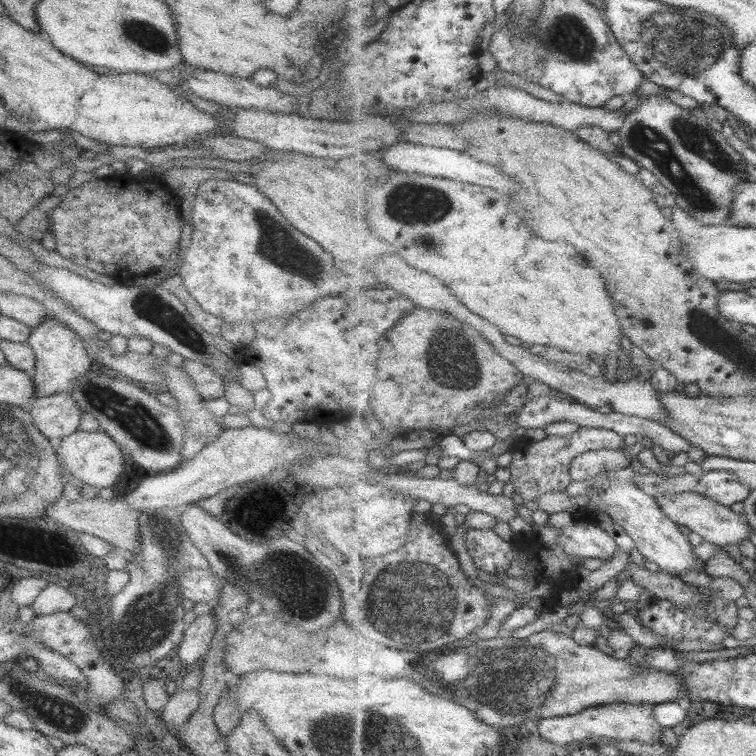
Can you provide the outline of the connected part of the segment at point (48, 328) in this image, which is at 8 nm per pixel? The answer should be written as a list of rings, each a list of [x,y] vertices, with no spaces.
[[[46,316],[37,326],[32,328],[26,343],[34,352],[35,367],[29,373],[34,382],[36,396],[67,393],[74,378],[87,373],[94,367],[93,360],[87,354],[84,342],[70,328],[63,326],[50,316]]]

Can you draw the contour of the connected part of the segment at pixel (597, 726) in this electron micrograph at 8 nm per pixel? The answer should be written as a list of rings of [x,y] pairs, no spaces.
[[[614,703],[613,705],[586,709],[580,714],[570,715],[569,717],[545,718],[538,722],[537,732],[547,741],[564,747],[573,745],[575,742],[582,742],[590,737],[659,744],[661,743],[661,736],[663,736],[661,728],[661,724],[655,718],[655,707],[653,704]]]

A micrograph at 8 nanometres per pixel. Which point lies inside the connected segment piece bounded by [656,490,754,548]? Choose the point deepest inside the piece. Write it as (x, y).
(716, 523)

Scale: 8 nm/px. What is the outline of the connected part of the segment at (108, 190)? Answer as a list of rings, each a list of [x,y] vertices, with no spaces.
[[[127,172],[116,173],[108,177],[92,178],[89,182],[84,183],[75,188],[69,188],[67,193],[61,196],[61,202],[59,206],[56,206],[50,216],[50,230],[51,234],[55,237],[55,250],[57,254],[64,259],[70,260],[76,265],[84,266],[91,271],[103,274],[103,276],[109,276],[117,279],[123,283],[131,283],[131,281],[144,275],[151,275],[157,273],[173,254],[173,251],[177,249],[177,245],[180,238],[180,231],[182,228],[181,216],[180,216],[180,203],[181,198],[163,181],[159,180],[159,176],[141,177],[133,176]]]

